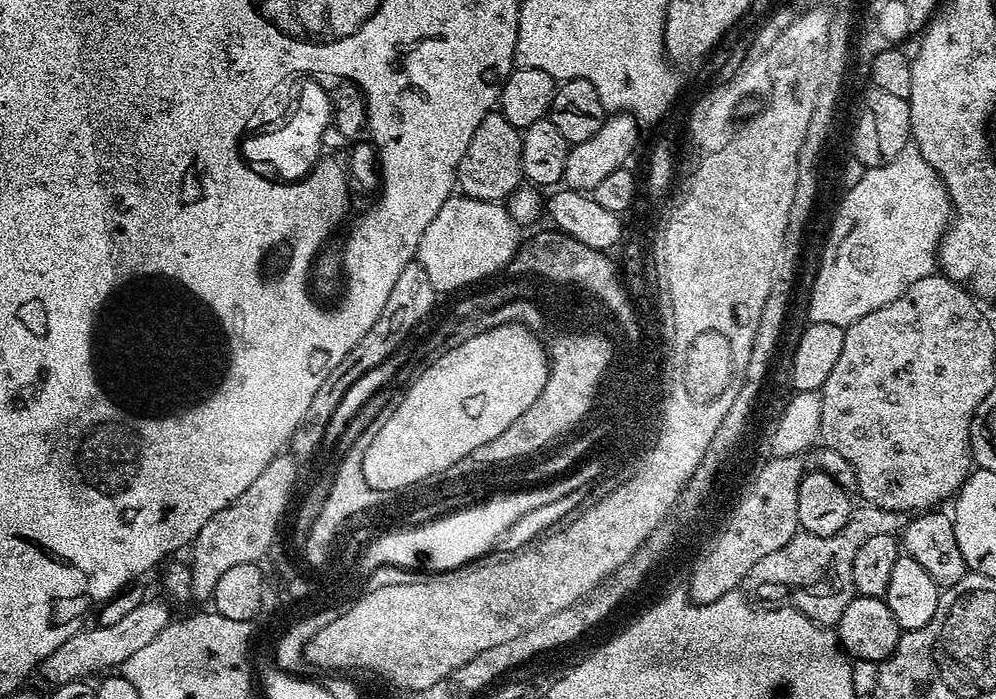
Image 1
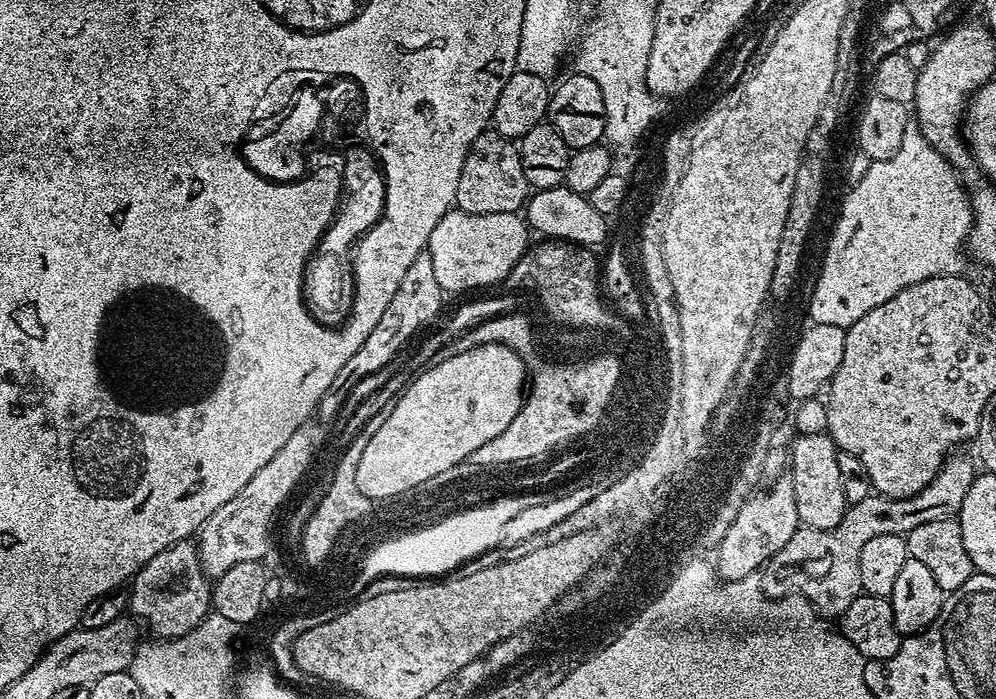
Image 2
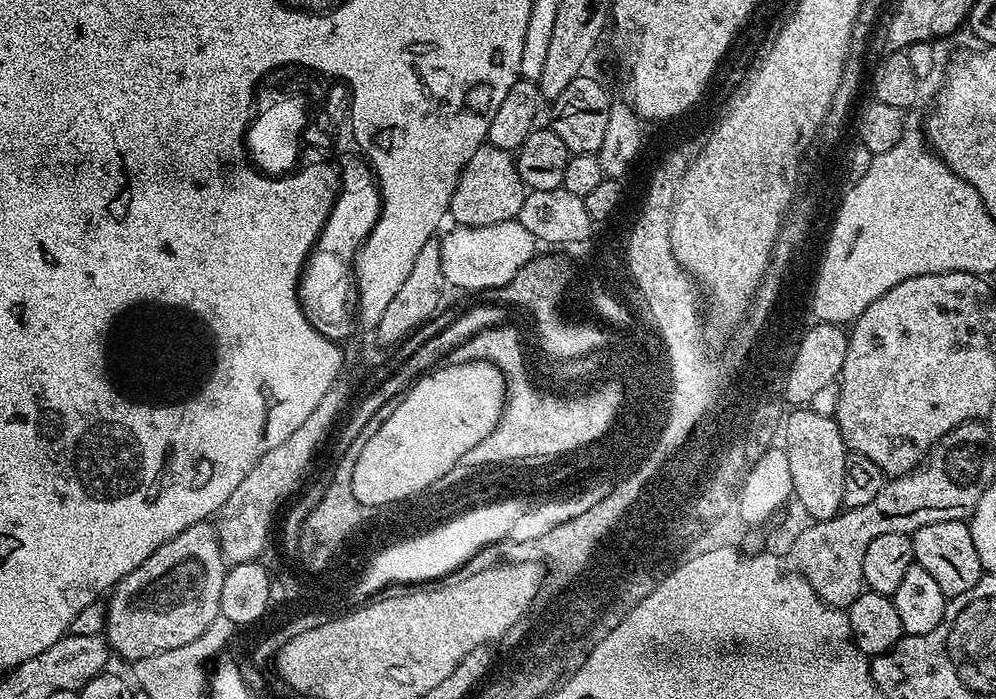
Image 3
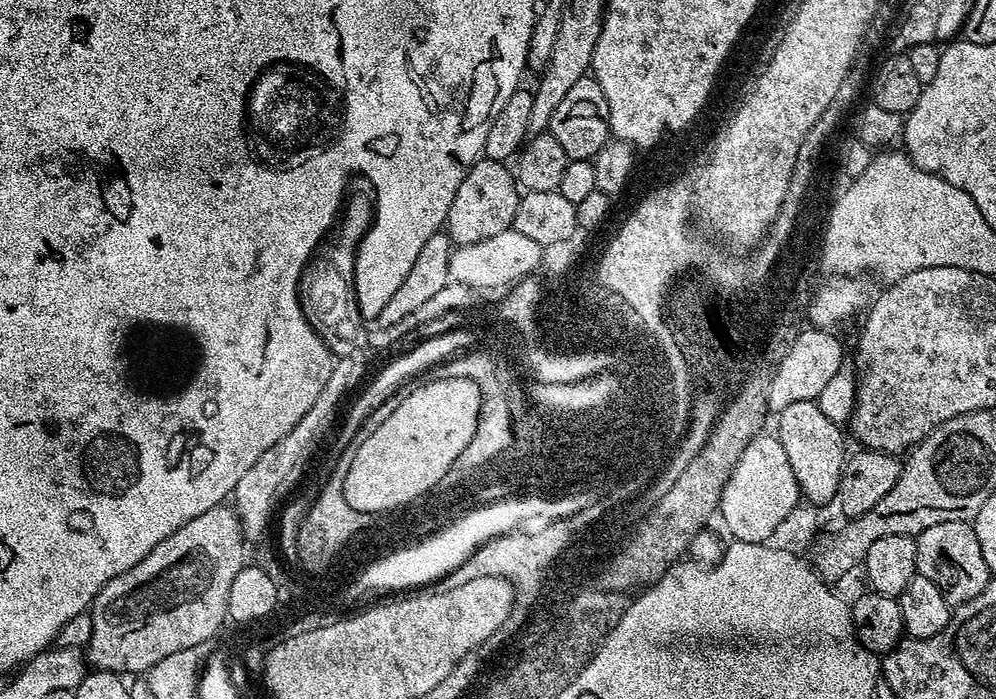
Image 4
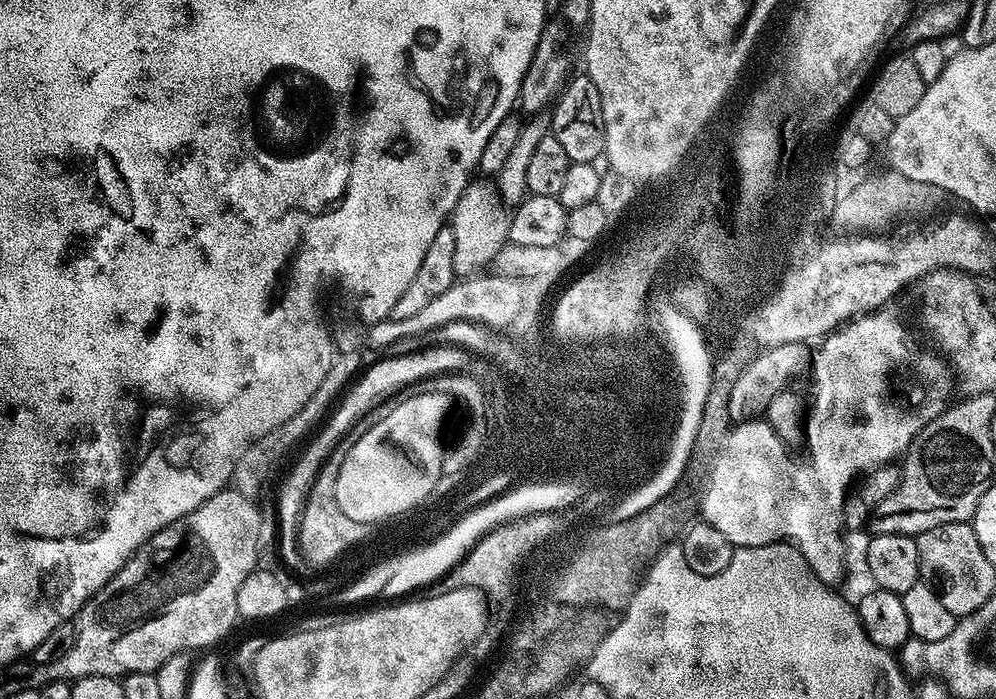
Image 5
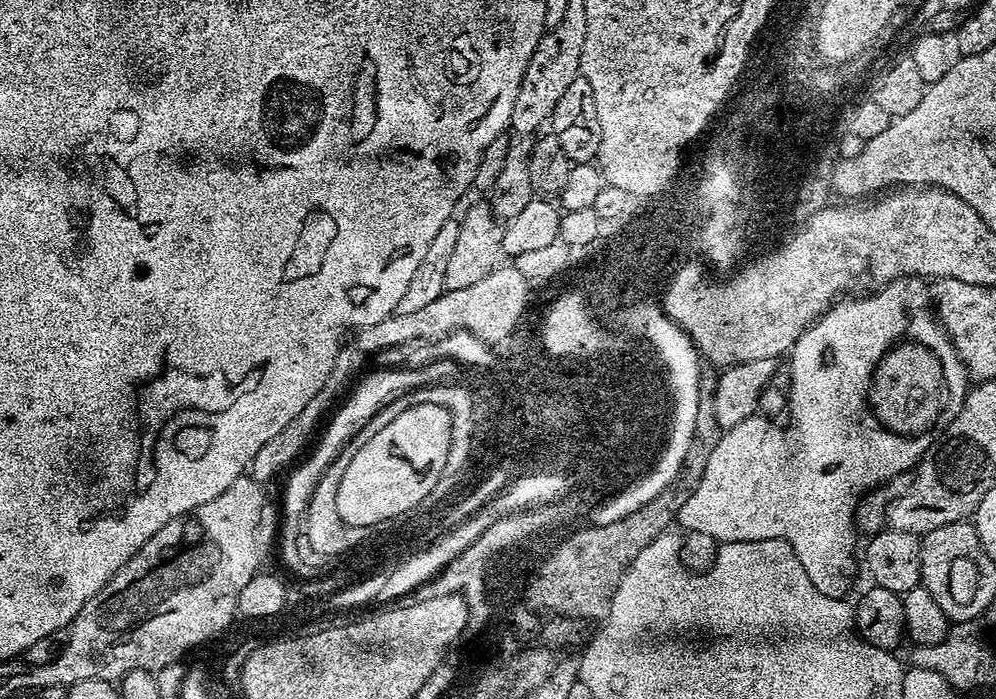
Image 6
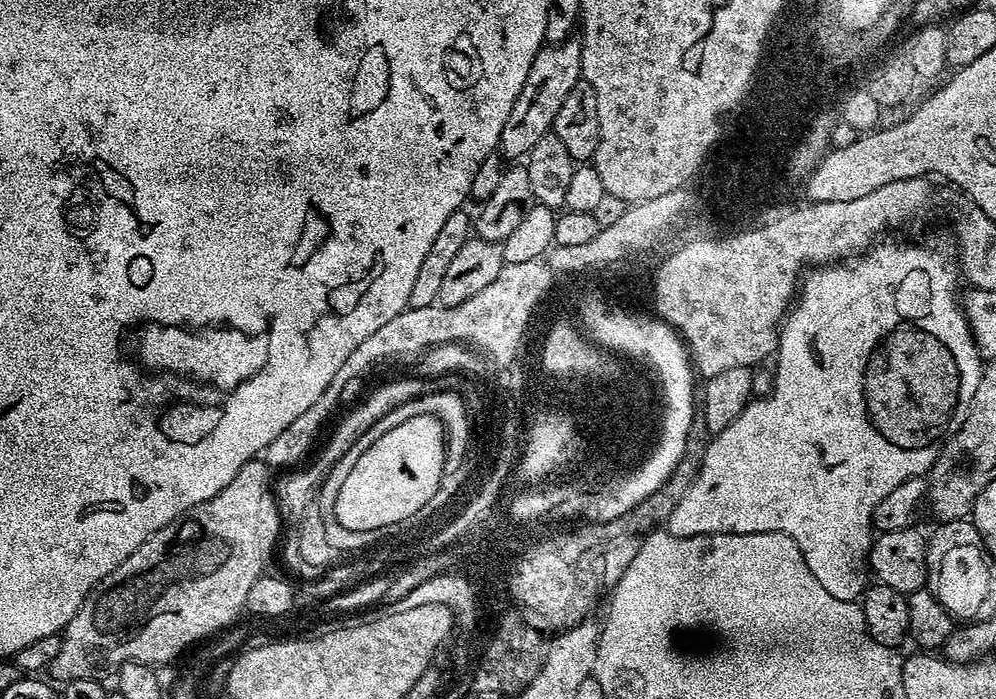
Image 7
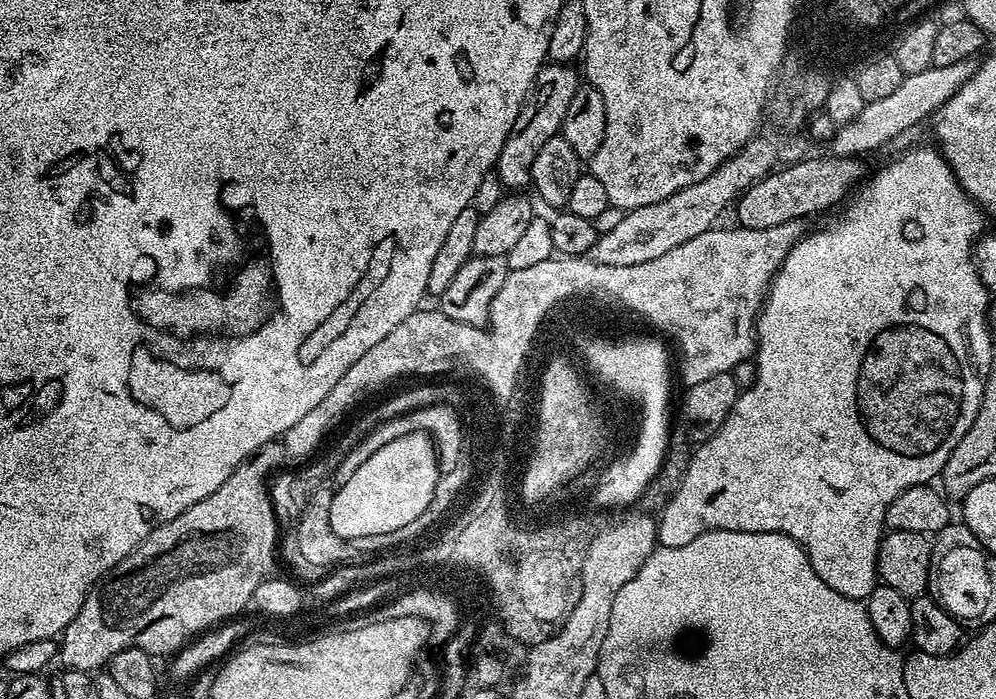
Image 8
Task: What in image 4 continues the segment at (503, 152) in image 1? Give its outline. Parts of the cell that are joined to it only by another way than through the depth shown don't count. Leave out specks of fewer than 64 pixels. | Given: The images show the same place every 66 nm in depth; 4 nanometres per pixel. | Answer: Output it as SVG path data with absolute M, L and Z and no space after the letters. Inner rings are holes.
M487 158L477 160L466 178L462 178L462 186L458 186L454 202L450 202L446 221L448 235L457 245L461 245L482 242L486 238L494 238L494 234L502 234L512 227L521 195L518 181L507 163Z

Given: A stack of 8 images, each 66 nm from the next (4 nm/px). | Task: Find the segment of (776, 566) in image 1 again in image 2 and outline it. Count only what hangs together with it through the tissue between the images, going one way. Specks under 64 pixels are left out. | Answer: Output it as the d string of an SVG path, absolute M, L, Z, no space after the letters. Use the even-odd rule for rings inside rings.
M960 454L949 455L930 486L910 498L895 500L889 496L870 494L862 498L862 502L851 505L842 522L830 530L797 527L790 542L778 550L774 564L780 568L788 568L793 564L798 571L804 572L803 591L821 617L843 617L850 602L862 594L862 573L858 567L858 558L862 554L862 546L866 546L870 538L878 534L904 536L914 530L914 526L922 526L922 522L947 520L959 513L962 498L966 498L966 490L970 490L976 481L978 469L966 457L956 455Z

